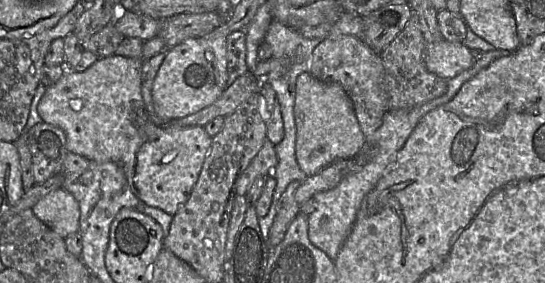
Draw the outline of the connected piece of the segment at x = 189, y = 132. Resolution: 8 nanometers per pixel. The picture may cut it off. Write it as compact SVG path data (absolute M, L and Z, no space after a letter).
M156 36L143 42L141 58L114 54L97 59L82 72L66 68L62 77L46 88L37 111L43 122L59 127L65 132L66 148L69 152L97 163L115 163L123 170L131 191L141 202L175 215L192 193L210 151L212 137L202 126L161 127L151 121L142 97L142 66L145 60L165 50L164 40Z

